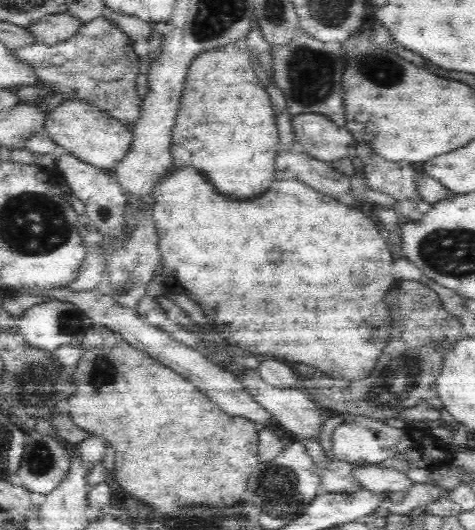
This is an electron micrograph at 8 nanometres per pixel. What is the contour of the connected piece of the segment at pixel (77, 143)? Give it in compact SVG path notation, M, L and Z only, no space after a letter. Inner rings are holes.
M67 98L49 110L45 127L48 135L61 148L61 152L80 158L104 172L112 172L130 150L130 127L84 98Z

